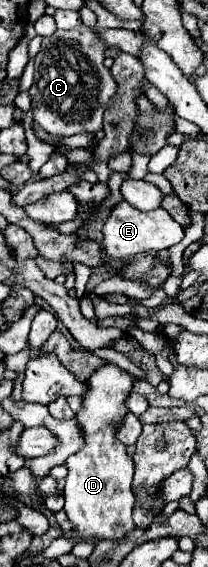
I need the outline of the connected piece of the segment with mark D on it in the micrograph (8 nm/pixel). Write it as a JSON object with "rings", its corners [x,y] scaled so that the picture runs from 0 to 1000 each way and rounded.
{"rings":[[[490,642],[413,670],[413,695],[394,695],[394,720],[365,727],[365,741],[394,751],[404,787],[317,811],[327,843],[308,857],[308,903],[356,924],[346,942],[365,945],[462,945],[481,952],[587,952],[625,935],[644,935],[635,896],[635,808],[606,801],[606,787],[558,772],[587,737],[615,730],[606,702],[644,681],[644,663],[558,642]]]}

